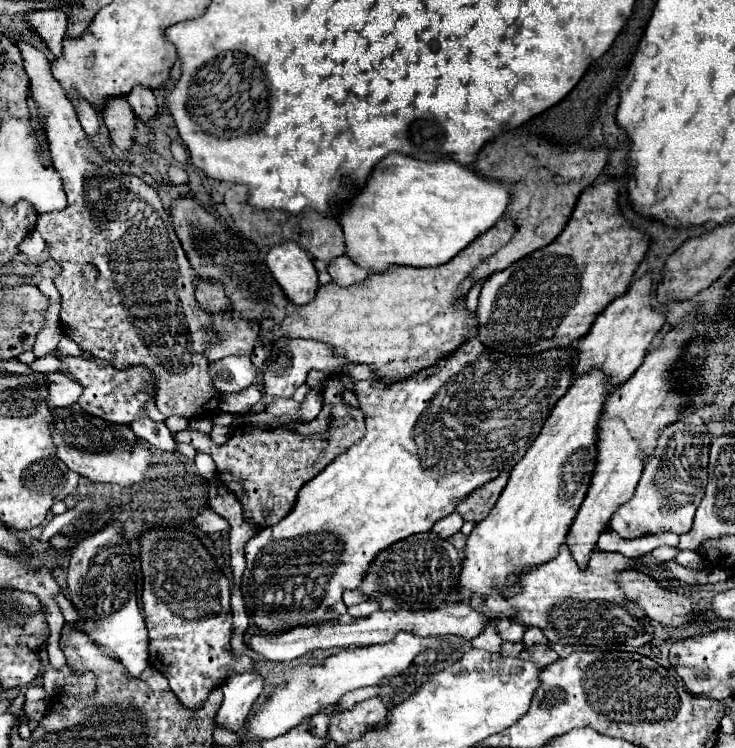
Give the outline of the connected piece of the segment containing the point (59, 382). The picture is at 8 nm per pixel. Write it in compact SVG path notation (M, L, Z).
M61 372L47 374L47 384L49 384L49 406L55 408L73 406L83 394L83 386L77 380L69 380L69 376Z

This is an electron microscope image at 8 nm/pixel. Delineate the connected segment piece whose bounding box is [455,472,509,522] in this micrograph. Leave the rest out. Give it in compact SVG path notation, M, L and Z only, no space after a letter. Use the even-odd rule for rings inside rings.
M501 472L495 480L487 482L485 486L477 488L475 492L471 492L463 502L457 504L457 512L465 518L465 520L473 520L473 522L481 522L487 518L489 510L495 506L499 494L503 492L505 484L507 484L509 474Z

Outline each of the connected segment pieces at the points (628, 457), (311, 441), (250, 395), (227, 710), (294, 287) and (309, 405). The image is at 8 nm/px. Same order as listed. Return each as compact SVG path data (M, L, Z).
M687 316L683 324L679 324L677 328L665 334L657 350L645 356L643 364L635 370L635 374L627 382L623 382L619 388L615 388L615 392L607 398L607 404L603 408L603 416L599 422L599 442L597 442L599 460L595 466L595 474L591 480L589 492L579 508L579 516L575 518L569 530L567 542L565 542L573 558L579 562L579 568L587 566L589 554L591 550L595 550L597 538L607 528L607 522L613 516L613 512L633 496L639 476L643 472L639 468L643 468L645 458L653 454L651 448L655 446L657 432L663 426L681 420L681 410L689 404L689 400L683 394L675 392L675 386L671 384L671 378L667 376L667 372L671 372L671 368L677 364L677 358L681 356L679 352L683 350L683 346L695 336L713 338L715 330L711 328L711 324L701 324L699 318Z
M339 374L327 378L327 386L323 386L323 404L331 404L331 426L327 430L327 438L321 436L305 436L289 428L257 428L257 426L239 426L233 430L233 436L217 446L209 434L203 432L177 432L175 440L189 442L197 452L205 452L217 464L219 480L227 484L227 488L237 496L243 506L243 516L247 522L255 526L273 526L283 520L297 502L297 494L303 484L313 480L337 454L341 454L347 446L357 444L365 434L365 414L361 408L347 406L343 402L345 382Z
M255 386L243 390L239 394L223 394L219 410L221 412L231 412L231 414L245 414L253 404L257 404L261 400L261 396L263 394Z
M261 670L245 672L245 674L233 674L229 680L225 680L223 688L223 704L217 712L215 724L221 724L233 732L237 732L243 722L247 720L255 700L259 698L263 690L263 674Z
M295 242L273 246L265 258L267 268L273 272L275 282L283 288L285 296L295 304L307 304L317 292L317 270L313 260Z
M311 388L307 398L299 404L299 416L303 418L303 422L311 422L313 418L317 418L321 412L321 392Z

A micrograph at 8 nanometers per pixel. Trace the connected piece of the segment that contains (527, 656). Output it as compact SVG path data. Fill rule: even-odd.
M533 644L529 648L525 648L521 654L519 654L523 660L533 660L537 662L539 666L549 666L551 662L555 662L559 656L557 652L551 648L551 646L543 646L543 644Z

